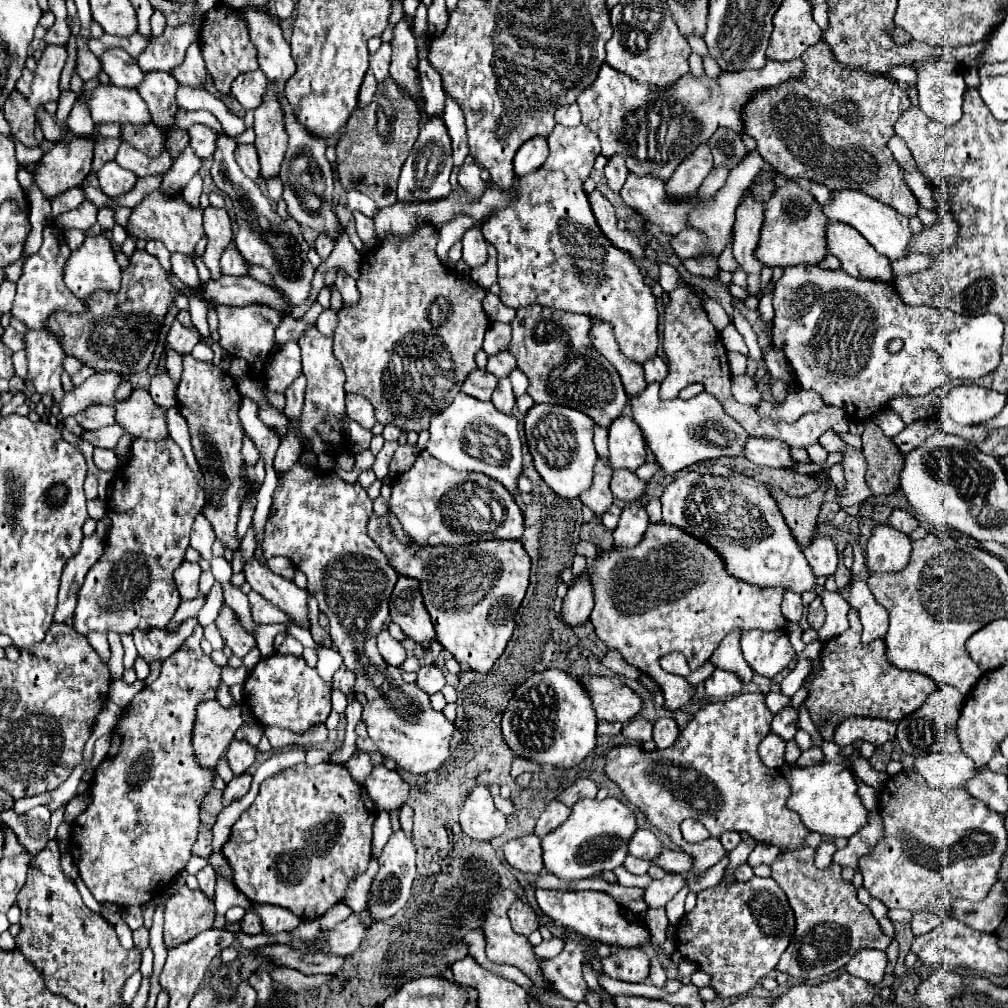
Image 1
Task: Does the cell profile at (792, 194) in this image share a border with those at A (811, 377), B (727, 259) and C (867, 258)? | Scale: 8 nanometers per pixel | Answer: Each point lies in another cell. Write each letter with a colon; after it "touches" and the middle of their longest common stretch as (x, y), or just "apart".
A: touches (800, 263)
B: apart
C: touches (826, 238)

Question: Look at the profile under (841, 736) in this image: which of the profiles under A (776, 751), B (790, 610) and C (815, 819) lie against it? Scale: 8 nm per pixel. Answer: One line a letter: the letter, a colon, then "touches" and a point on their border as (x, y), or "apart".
A: apart
B: apart
C: touches (837, 743)

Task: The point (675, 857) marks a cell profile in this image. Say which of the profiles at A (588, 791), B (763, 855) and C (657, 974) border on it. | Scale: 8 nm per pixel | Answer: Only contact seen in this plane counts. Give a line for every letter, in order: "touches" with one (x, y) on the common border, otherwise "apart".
A: apart
B: apart
C: apart

